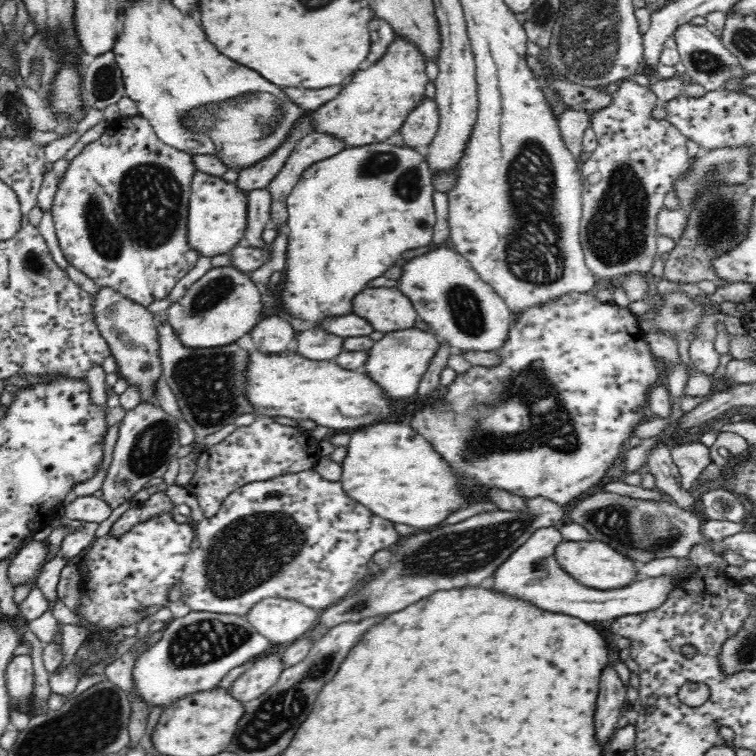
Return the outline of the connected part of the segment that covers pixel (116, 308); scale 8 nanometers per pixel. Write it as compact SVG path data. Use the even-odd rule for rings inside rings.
M101 288L100 294L93 298L95 321L102 338L110 345L111 354L118 361L119 376L125 378L129 386L139 388L142 401L157 402L153 393L156 386L154 382L163 376L156 331L159 318L152 315L146 307L127 300L112 288Z

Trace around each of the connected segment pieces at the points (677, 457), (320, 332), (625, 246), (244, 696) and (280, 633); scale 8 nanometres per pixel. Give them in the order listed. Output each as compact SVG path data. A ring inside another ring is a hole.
M699 442L676 444L671 448L671 457L680 471L682 486L689 490L692 482L712 462L710 448Z
M322 327L299 331L297 348L294 352L309 360L333 361L340 354L343 338L330 334Z
M630 78L619 84L606 108L589 113L588 126L595 132L599 145L580 165L583 209L579 240L585 264L601 285L608 285L632 273L648 276L657 256L658 210L664 205L664 196L672 189L674 180L688 168L690 161L686 135L672 122L653 117L652 111L660 104L659 96L653 89Z
M281 649L252 661L248 670L240 674L227 689L228 695L244 704L266 693L282 674L280 654Z
M265 598L246 617L262 636L280 647L303 638L318 623L317 610L284 598Z

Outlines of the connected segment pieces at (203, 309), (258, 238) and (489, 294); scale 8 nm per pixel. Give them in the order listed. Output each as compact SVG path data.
M236 267L212 268L192 283L190 290L179 303L173 304L162 316L163 321L178 333L183 346L212 348L236 342L260 322L262 294L251 274Z
M256 188L247 194L248 218L246 228L246 242L250 247L269 249L262 241L262 233L271 221L272 193L266 188Z
M431 248L426 254L401 263L397 288L412 301L420 322L450 345L450 354L466 351L498 352L505 343L514 314L484 282L464 256L448 248Z

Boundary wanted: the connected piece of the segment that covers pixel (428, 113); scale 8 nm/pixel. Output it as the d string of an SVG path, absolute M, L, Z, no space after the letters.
M424 96L408 114L399 131L408 147L419 150L434 140L439 122L437 102L434 97Z

